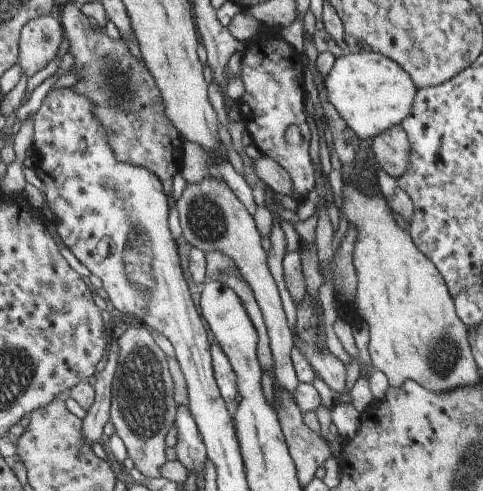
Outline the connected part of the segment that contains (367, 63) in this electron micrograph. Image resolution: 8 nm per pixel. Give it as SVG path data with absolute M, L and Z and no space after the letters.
M349 53L335 59L333 68L325 76L327 100L333 104L345 124L359 138L374 138L387 128L403 122L417 96L418 87L413 78L391 58L379 53Z

